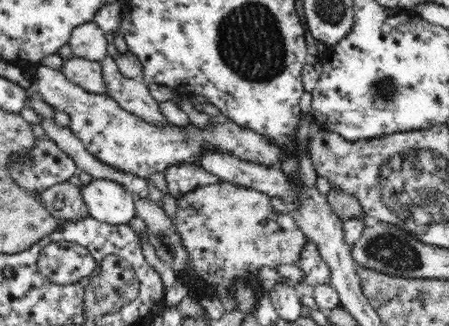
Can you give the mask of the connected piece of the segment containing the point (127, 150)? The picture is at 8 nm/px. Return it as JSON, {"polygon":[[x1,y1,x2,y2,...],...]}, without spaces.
{"polygon":[[38,65,34,74,35,81,33,87,39,98,46,102,55,111,66,112,70,117,70,130,86,145,86,150,93,154,104,162,109,164,118,170,124,172,130,172,137,174,140,178,148,179,151,174,155,172,162,172,168,166,176,164,176,162,195,162,194,158,198,158,198,152,202,150,212,150,212,148,219,148,225,150,238,158,242,158,246,161,253,163,267,164,267,166,277,166,277,163,284,158,284,151,270,143,268,139,264,139,262,135,240,127,236,123,226,118,216,118,216,123,213,127,206,127,205,129,197,129,192,124,188,124,186,127,173,127,168,126,154,126,152,123,140,119,140,117,134,115,134,113,123,110,118,103,112,98,107,96,99,96,98,94,89,94,85,92,80,86,74,84,71,80,68,80,64,73,59,70,48,68,46,65]]}

